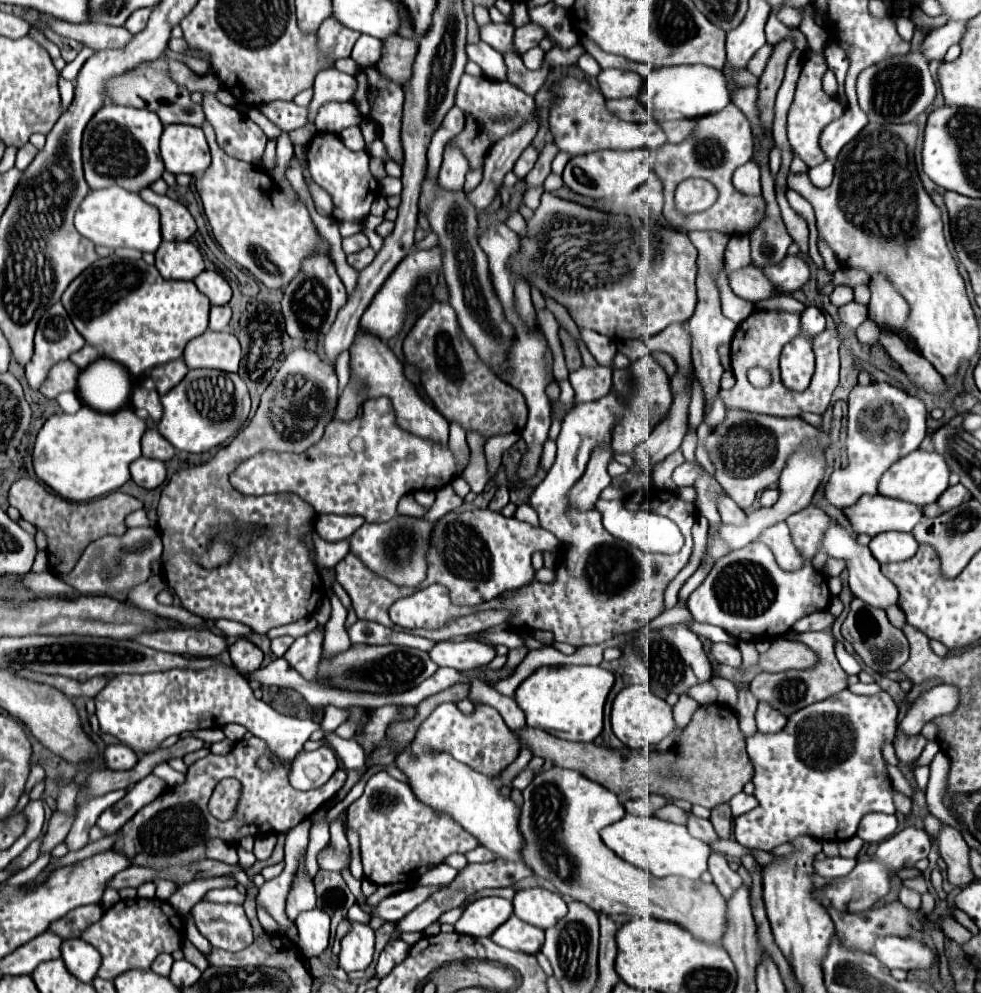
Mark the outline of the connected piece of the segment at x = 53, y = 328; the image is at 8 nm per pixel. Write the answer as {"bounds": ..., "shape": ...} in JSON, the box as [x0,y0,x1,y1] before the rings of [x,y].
{"bounds":[25,303,85,389],"shape":[[[55,303],[39,321],[35,331],[35,349],[33,357],[25,367],[27,381],[33,389],[45,381],[47,371],[63,361],[69,359],[71,353],[79,351],[85,345],[85,339],[73,327],[67,311],[61,303]]]}

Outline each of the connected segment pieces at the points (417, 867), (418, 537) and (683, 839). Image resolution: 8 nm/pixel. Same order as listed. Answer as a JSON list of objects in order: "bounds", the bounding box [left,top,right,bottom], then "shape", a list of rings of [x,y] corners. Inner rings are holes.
[{"bounds":[347,771,479,885],"shape":[[[377,771],[369,777],[365,793],[347,809],[347,823],[361,837],[363,871],[375,885],[417,881],[409,877],[417,877],[423,871],[437,867],[451,853],[471,851],[479,845],[473,835],[467,835],[463,827],[457,827],[459,823],[423,807],[407,783],[393,779],[385,771]]]},{"bounds":[349,517,435,587],"shape":[[[395,517],[387,523],[363,523],[349,539],[349,551],[379,577],[385,577],[399,587],[417,587],[427,577],[427,547],[431,543],[433,525],[435,523],[421,517]]]},{"bounds":[601,813,711,879],"shape":[[[625,813],[625,817],[617,823],[603,827],[601,839],[615,855],[625,859],[627,863],[633,863],[635,867],[649,869],[655,877],[677,875],[699,879],[701,873],[707,871],[707,859],[711,853],[711,847],[689,835],[685,825],[663,821],[659,817],[637,817],[631,813]]]}]

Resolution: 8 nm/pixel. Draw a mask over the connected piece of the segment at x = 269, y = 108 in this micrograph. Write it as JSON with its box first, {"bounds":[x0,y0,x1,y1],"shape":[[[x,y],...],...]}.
{"bounds":[259,101,307,131],"shape":[[[293,101],[263,103],[263,107],[259,107],[259,111],[263,115],[267,115],[271,119],[271,123],[277,123],[283,131],[293,131],[307,123],[307,109],[295,105]]]}

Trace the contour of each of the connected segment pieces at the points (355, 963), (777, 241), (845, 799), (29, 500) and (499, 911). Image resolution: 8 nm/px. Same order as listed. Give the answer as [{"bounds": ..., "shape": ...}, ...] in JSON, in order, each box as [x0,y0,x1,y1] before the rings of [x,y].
[{"bounds":[339,923,375,973],"shape":[[[351,923],[351,933],[347,933],[341,939],[341,953],[339,953],[339,965],[351,973],[367,969],[373,959],[373,943],[375,935],[369,929],[369,925]]]},{"bounds":[751,153,793,269],"shape":[[[765,153],[759,155],[763,197],[767,199],[767,219],[763,219],[763,227],[759,227],[759,231],[751,233],[751,259],[753,259],[753,265],[761,269],[779,263],[787,255],[789,245],[793,243],[781,219],[779,205],[775,201],[775,181],[769,173],[767,163],[769,163],[769,157]]]},{"bounds":[735,689,897,851],"shape":[[[845,689],[843,693],[839,693],[835,697],[819,701],[815,705],[807,705],[801,711],[795,711],[795,715],[789,715],[787,717],[787,727],[783,727],[783,731],[777,731],[775,735],[763,735],[761,731],[757,731],[755,735],[751,735],[751,739],[745,739],[749,759],[753,761],[753,767],[755,767],[753,783],[755,783],[755,797],[759,801],[759,807],[749,811],[749,813],[743,813],[743,815],[735,817],[735,839],[737,839],[737,843],[741,843],[743,847],[749,847],[749,849],[771,851],[773,847],[777,847],[781,843],[791,843],[799,835],[809,835],[817,841],[847,841],[857,833],[857,825],[863,819],[863,815],[873,813],[873,811],[895,813],[895,805],[893,805],[893,793],[895,791],[893,791],[893,785],[891,785],[887,763],[881,755],[881,745],[885,741],[893,741],[895,731],[897,731],[897,705],[889,697],[889,693],[879,691],[877,695],[855,695],[849,689]]]},{"bounds":[9,479,143,575],"shape":[[[33,479],[15,481],[9,491],[9,503],[15,509],[19,509],[25,521],[45,531],[47,543],[49,543],[47,545],[49,565],[51,565],[51,571],[57,575],[63,575],[75,567],[77,559],[81,557],[81,551],[89,545],[89,541],[95,541],[105,535],[123,535],[127,531],[125,517],[137,509],[143,509],[143,503],[139,499],[125,495],[121,491],[109,493],[97,501],[73,503],[47,491],[39,481],[33,481]]]},{"bounds":[455,897,511,937],"shape":[[[485,897],[465,907],[461,919],[455,923],[455,931],[471,937],[489,937],[511,915],[511,901],[503,897]]]}]

